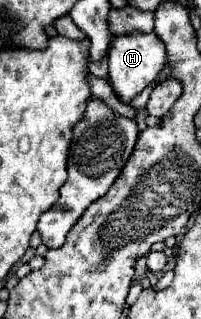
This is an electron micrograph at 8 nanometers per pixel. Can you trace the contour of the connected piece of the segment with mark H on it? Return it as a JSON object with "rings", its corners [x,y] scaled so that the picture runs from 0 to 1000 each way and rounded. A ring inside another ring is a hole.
{"rings":[[[652,100],[652,113],[582,113],[562,119],[542,157],[552,263],[582,282],[582,295],[612,307],[612,320],[642,320],[791,238],[791,226],[821,213],[821,194],[831,194],[831,163],[811,150],[811,132],[761,100],[751,107]]]}

